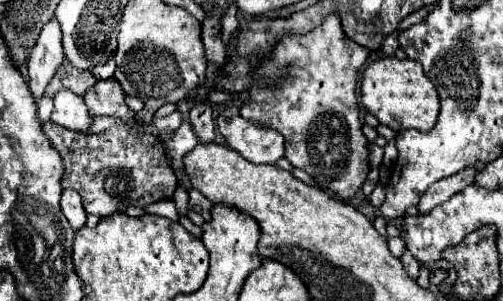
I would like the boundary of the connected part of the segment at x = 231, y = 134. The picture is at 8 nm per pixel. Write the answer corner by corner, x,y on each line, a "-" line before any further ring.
237,107
225,109
217,117
217,127
225,143
255,165
271,165
285,153
285,139
281,133
245,121

